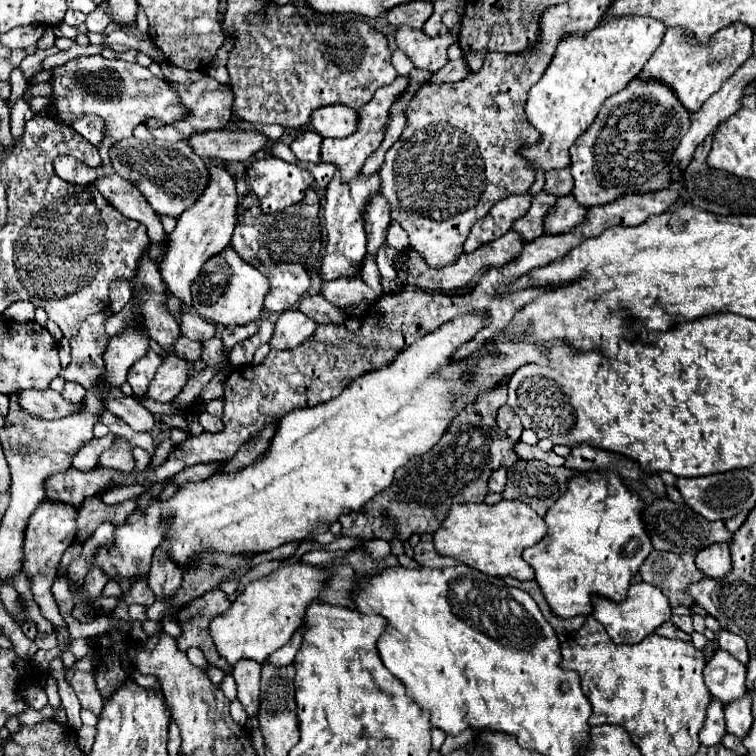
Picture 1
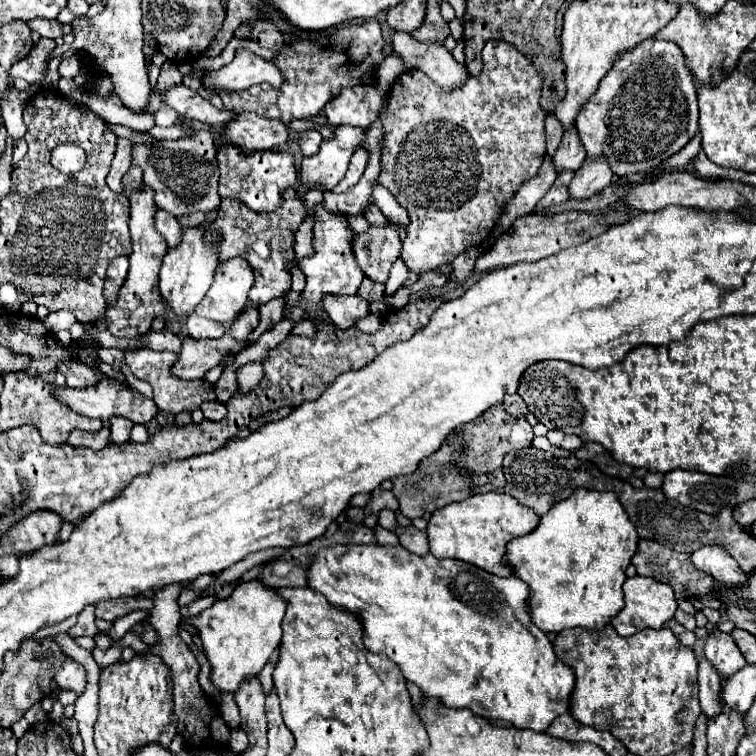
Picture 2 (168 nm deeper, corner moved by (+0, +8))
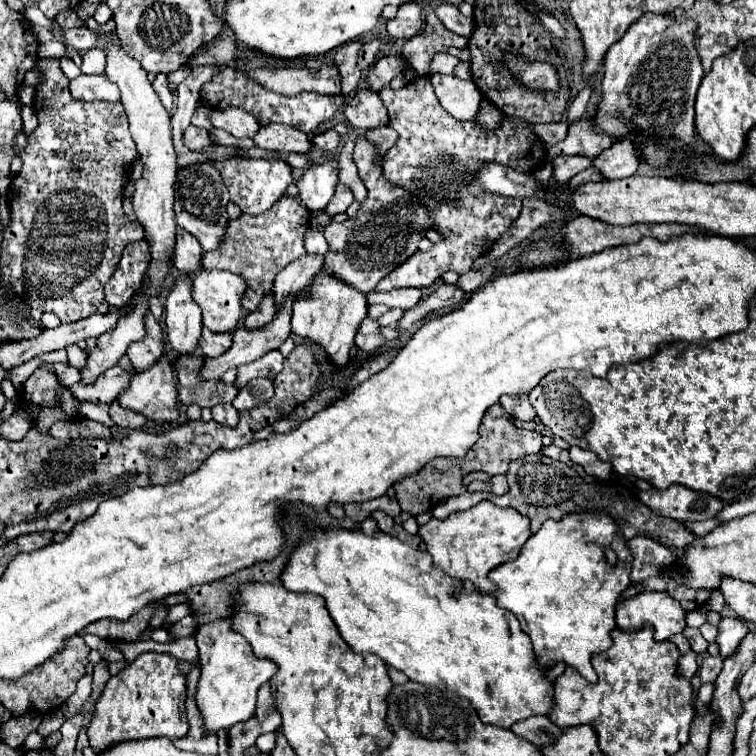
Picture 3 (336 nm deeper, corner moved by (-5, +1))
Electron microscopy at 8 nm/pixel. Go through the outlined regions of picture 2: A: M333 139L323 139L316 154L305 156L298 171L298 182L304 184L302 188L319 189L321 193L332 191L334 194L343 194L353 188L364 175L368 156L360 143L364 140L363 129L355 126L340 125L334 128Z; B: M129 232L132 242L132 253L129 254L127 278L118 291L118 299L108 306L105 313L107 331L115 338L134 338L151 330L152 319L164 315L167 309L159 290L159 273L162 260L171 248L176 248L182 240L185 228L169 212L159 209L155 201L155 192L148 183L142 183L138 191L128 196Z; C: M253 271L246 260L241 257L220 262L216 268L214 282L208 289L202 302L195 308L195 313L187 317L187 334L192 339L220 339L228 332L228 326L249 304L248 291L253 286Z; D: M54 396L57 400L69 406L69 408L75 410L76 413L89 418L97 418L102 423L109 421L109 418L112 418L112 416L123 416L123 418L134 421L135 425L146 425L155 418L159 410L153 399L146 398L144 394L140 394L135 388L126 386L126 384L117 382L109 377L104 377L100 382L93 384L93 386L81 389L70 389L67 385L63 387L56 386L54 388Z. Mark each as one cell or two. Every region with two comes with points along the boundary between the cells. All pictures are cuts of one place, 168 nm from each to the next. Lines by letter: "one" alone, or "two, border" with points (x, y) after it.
A: two, border (360, 149), (358, 148), (349, 157), (347, 169), (332, 190)
B: two, border (159, 209), (155, 213), (154, 224), (169, 248)
C: two, border (194, 313), (221, 322), (227, 326)
D: one

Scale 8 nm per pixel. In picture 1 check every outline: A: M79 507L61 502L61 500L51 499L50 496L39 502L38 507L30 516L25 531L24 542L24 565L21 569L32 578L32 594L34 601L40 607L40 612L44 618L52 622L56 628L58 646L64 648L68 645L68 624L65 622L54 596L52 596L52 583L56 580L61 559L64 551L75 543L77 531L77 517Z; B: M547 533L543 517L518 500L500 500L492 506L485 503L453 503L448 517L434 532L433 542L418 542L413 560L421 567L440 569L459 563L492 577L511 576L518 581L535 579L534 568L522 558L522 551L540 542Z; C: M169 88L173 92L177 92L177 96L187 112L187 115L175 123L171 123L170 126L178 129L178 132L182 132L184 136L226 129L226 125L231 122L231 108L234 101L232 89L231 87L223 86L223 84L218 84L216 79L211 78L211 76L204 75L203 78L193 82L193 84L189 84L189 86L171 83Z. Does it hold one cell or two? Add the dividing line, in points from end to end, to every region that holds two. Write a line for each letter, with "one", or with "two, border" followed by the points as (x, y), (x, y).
A: one
B: two, border (433, 542), (433, 546), (438, 552), (451, 556), (459, 562)
C: one

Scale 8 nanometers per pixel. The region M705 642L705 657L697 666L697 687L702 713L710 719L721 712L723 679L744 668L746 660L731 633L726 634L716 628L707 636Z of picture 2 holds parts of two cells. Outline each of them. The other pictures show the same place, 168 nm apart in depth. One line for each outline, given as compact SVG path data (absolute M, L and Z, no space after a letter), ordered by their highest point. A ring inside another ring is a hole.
M716 628L707 636L705 642L705 658L715 666L721 678L729 678L744 668L746 660L731 633L726 634Z
M705 657L698 662L697 687L699 687L699 703L702 713L710 719L721 712L720 696L723 690L723 678Z

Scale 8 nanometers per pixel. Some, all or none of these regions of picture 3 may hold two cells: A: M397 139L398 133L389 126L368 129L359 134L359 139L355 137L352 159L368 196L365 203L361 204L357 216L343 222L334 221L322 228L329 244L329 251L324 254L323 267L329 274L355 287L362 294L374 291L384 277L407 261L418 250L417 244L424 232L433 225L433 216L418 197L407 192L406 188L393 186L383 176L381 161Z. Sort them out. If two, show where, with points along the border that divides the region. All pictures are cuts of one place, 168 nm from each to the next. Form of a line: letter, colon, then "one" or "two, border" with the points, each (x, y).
A: two, border (362, 133), (375, 148), (380, 161)

